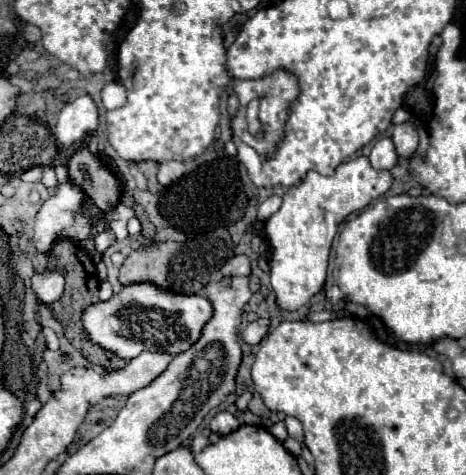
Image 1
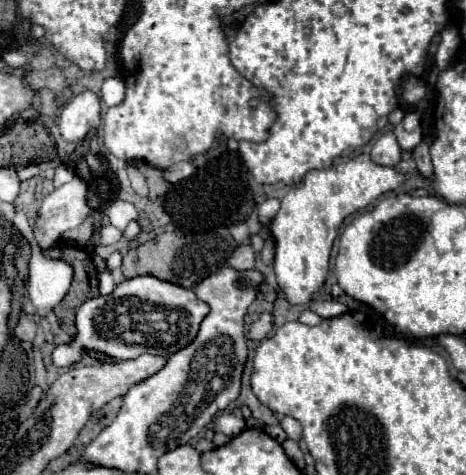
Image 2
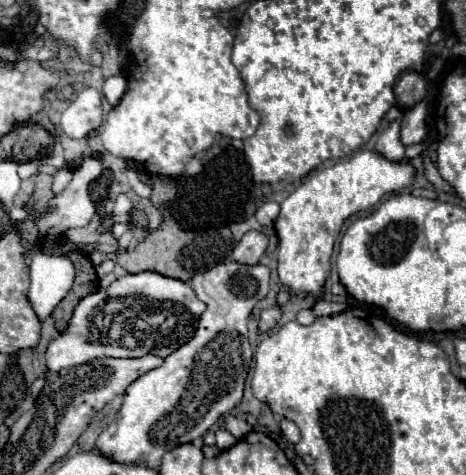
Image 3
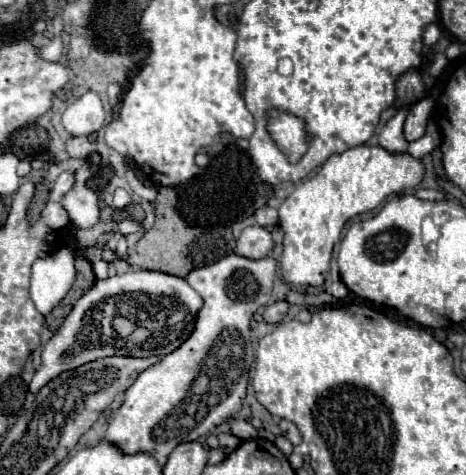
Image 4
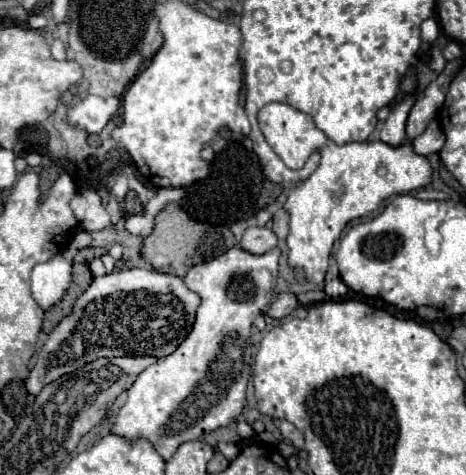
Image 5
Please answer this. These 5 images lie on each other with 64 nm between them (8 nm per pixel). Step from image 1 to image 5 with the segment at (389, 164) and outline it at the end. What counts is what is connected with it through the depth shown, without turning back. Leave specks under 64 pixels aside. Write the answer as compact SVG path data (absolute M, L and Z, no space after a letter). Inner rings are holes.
M406 96L388 116L388 120L384 122L384 128L380 132L380 140L388 146L402 146L402 144L408 144L408 138L406 138L406 118L408 118L408 112L414 104L414 96Z

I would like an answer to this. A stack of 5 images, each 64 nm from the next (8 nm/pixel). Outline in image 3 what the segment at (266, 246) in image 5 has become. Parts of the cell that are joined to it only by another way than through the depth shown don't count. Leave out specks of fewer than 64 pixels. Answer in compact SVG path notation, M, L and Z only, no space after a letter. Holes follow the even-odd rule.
M252 230L252 232L246 232L244 238L236 244L236 248L234 248L230 258L234 262L238 262L238 264L254 266L254 264L258 264L260 256L264 254L266 246L268 246L268 238L262 232Z

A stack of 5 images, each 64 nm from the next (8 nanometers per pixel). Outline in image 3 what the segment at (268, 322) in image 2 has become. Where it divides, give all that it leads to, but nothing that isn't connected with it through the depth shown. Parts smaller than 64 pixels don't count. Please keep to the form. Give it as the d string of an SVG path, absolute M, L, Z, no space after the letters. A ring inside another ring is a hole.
M274 306L274 308L268 308L268 310L262 310L260 314L260 320L258 320L258 330L260 332L268 332L276 326L276 322L280 320L280 308Z

